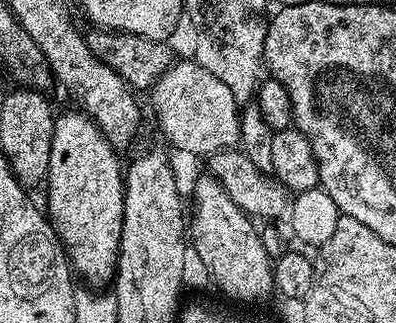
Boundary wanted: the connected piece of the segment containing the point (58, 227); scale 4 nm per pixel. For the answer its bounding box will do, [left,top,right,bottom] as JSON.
[47,109,125,289]

